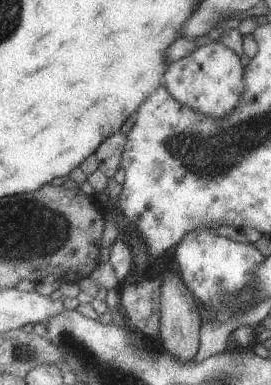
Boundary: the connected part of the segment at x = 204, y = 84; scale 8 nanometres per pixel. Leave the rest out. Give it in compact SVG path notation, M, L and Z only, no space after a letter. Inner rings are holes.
M214 40L171 62L163 74L162 85L178 104L217 119L225 117L237 107L244 92L243 72L240 57L220 40Z

